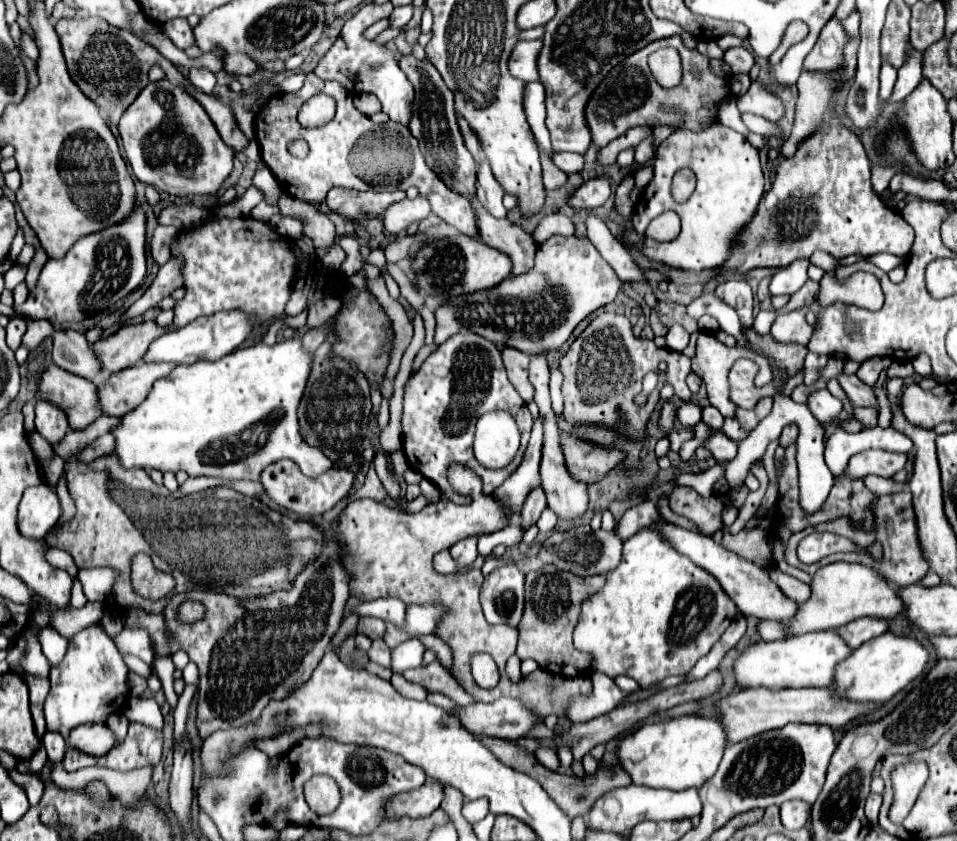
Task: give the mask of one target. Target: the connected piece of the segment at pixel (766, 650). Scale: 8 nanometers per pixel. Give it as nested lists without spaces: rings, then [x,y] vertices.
[[[835,630],[807,632],[801,636],[791,636],[773,642],[755,642],[747,646],[741,656],[733,662],[733,674],[737,688],[757,688],[765,686],[771,690],[779,688],[803,688],[817,686],[829,688],[833,684],[835,666],[851,654],[851,648],[835,634]]]

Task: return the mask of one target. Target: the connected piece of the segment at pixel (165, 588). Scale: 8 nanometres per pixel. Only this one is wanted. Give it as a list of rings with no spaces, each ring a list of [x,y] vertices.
[[[139,552],[131,558],[131,586],[141,598],[159,600],[175,590],[175,580],[171,574],[157,572],[151,558]]]

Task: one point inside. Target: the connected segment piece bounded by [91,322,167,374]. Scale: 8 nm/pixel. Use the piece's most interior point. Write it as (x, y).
(126, 347)

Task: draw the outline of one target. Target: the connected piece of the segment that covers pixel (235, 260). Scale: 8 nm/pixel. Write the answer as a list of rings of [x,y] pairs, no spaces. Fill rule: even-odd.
[[[251,216],[215,218],[209,222],[203,222],[197,228],[181,232],[171,244],[171,258],[175,256],[183,256],[183,286],[185,286],[183,300],[175,302],[173,306],[175,326],[187,326],[195,318],[211,316],[219,310],[251,312],[251,316],[259,316],[259,320],[267,324],[269,320],[275,320],[283,314],[291,294],[295,270],[297,270],[295,266],[297,256],[289,240],[283,238],[279,232],[275,232],[267,222],[255,220]]]

